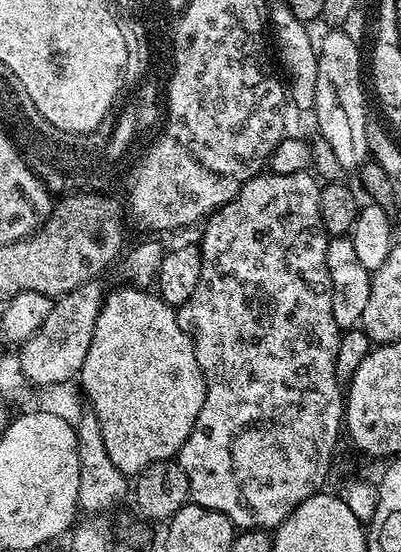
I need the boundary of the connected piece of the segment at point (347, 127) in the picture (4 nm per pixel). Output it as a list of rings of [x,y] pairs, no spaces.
[[[343,28],[328,29],[327,34],[318,41],[318,70],[313,116],[317,118],[318,135],[324,138],[332,148],[340,169],[347,172],[347,170],[360,169],[368,161],[367,124],[369,115],[367,115],[365,92],[361,80],[361,50],[356,40],[345,31],[347,30]]]

